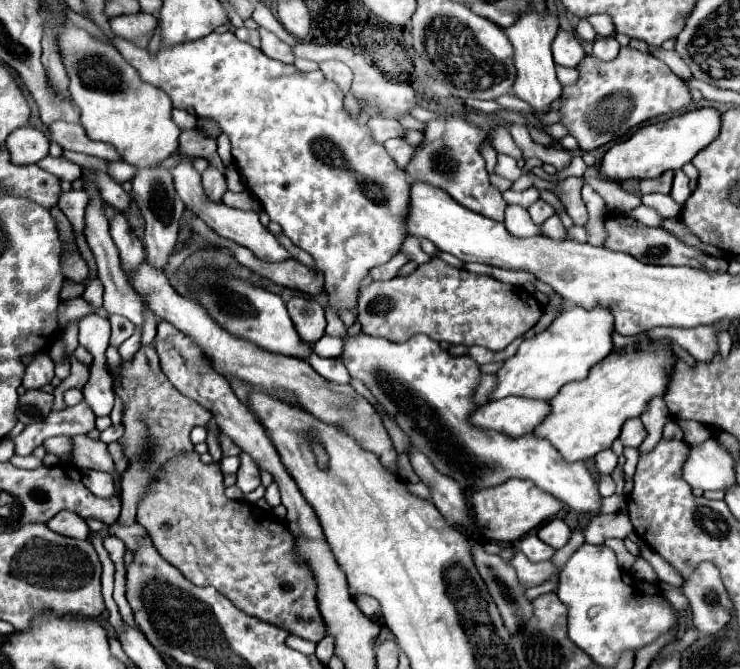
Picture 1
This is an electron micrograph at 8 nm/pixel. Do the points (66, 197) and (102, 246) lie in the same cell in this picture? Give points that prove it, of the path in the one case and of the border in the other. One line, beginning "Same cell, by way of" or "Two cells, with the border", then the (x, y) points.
Two cells, with the border (83, 188), (86, 192), (88, 192), (91, 195), (90, 204), (86, 207), (85, 235)

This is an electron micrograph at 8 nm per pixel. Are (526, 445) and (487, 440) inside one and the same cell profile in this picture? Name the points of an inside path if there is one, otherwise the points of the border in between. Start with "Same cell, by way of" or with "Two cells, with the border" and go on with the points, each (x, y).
Same cell, by way of (501, 449)

